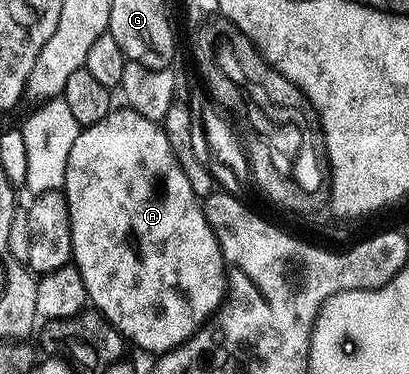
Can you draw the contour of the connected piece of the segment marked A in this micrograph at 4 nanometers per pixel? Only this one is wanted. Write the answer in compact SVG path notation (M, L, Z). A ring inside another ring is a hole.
M120 106L105 114L101 122L93 122L93 126L83 128L69 152L68 170L62 191L69 206L73 263L85 282L90 307L100 312L123 335L124 341L131 343L132 340L143 352L155 352L154 354L172 352L174 348L186 343L219 311L227 290L227 270L223 266L221 246L205 218L200 196L193 190L193 186L189 186L189 178L185 178L185 170L181 170L181 162L177 162L177 154L173 154L173 146L169 146L169 138L156 121L141 118L141 114L137 114L132 108Z

